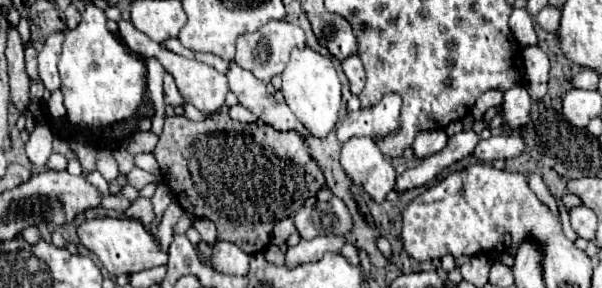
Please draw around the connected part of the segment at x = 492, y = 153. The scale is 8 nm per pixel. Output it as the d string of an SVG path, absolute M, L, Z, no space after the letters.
M491 136L487 140L479 140L473 150L473 156L479 162L493 162L493 160L507 160L519 156L525 150L525 140L521 136Z

